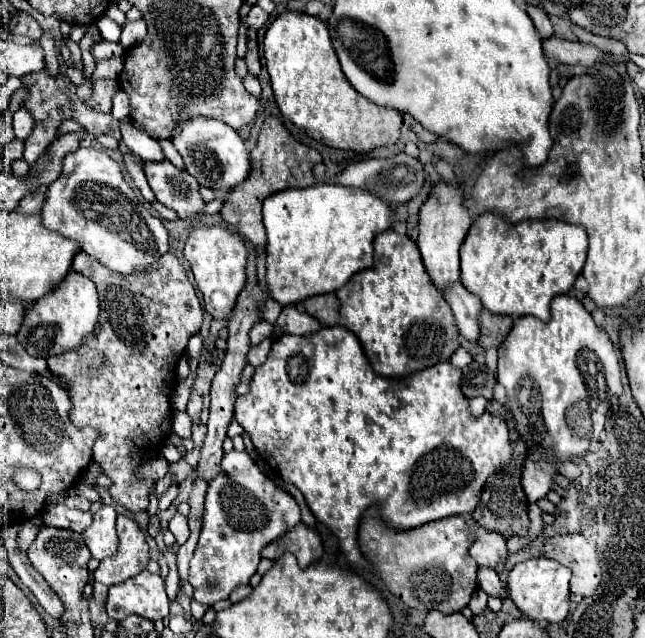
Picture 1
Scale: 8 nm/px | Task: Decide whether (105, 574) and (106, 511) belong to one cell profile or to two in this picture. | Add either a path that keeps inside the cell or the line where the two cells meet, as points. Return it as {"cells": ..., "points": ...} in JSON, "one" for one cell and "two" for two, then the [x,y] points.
{"cells":"two","points":[[100,561],[103,558],[108,558],[109,556],[112,556],[114,553],[117,553],[118,534],[116,531],[116,521],[118,515]]}

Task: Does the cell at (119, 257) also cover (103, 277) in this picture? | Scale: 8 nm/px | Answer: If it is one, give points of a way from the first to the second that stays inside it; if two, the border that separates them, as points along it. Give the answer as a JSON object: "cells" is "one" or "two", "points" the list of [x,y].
{"cells":"two","points":[[80,251],[86,252],[89,256],[103,264],[103,266],[109,268],[109,270],[114,270],[124,275],[146,270],[159,260]]}

